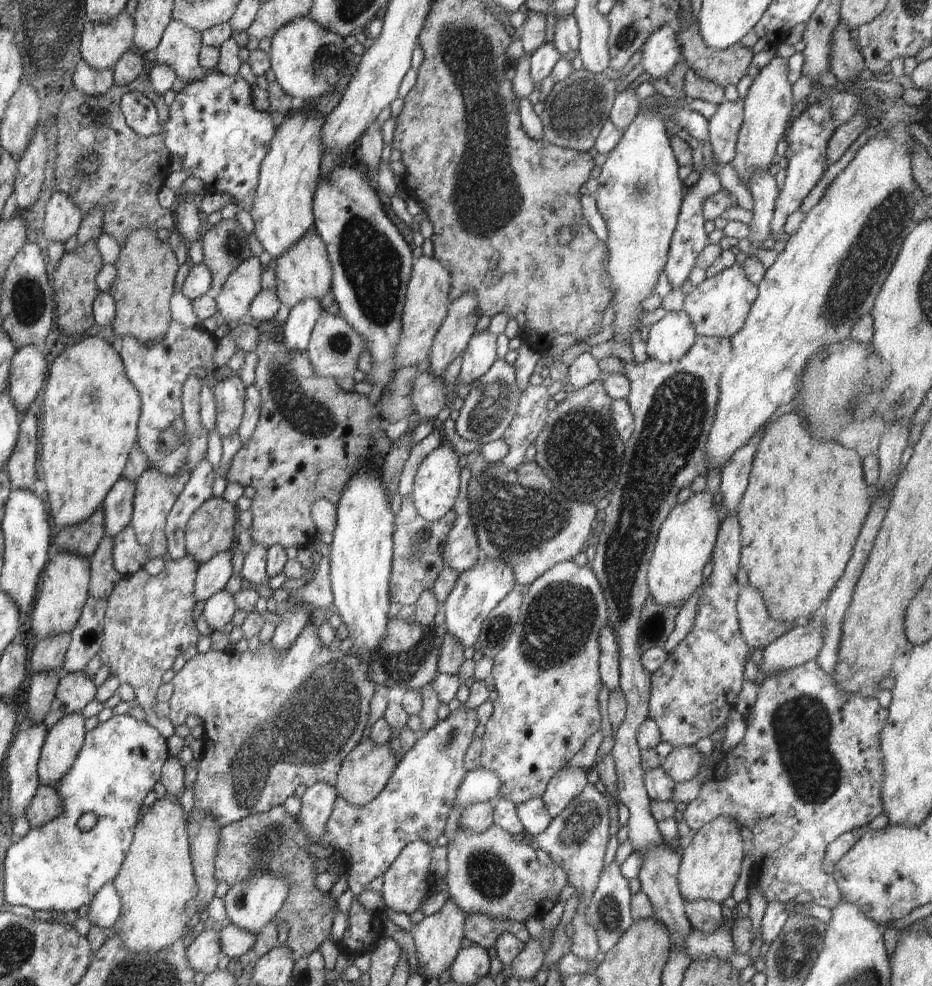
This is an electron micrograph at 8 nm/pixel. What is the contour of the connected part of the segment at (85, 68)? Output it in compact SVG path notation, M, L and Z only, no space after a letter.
M81 59L74 70L73 84L88 96L95 97L104 94L115 84L113 70L94 70L84 59Z

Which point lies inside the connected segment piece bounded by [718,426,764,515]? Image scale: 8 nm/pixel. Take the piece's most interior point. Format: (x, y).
(735, 473)

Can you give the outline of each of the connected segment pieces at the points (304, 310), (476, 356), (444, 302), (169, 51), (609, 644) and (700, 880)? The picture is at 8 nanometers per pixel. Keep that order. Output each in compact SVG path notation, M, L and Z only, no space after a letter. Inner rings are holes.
M312 297L296 303L290 309L289 317L281 328L283 342L295 351L306 351L312 329L320 318L322 306L319 300Z
M489 330L472 335L468 346L464 349L464 354L462 354L459 373L462 383L472 384L490 370L498 358L496 339L497 336L494 336Z
M422 255L413 260L411 277L407 286L405 305L401 318L401 337L395 348L396 370L418 363L429 356L429 350L447 315L451 300L449 272L434 257Z
M172 19L156 47L157 62L172 66L176 77L182 78L186 83L200 80L208 73L199 61L202 45L200 31L192 30L187 24Z
M604 625L599 636L599 675L608 690L620 689L619 681L619 646L612 627Z
M718 817L693 834L692 842L680 854L681 863L677 879L684 900L714 901L722 905L726 898L732 896L747 849L740 829L734 819Z

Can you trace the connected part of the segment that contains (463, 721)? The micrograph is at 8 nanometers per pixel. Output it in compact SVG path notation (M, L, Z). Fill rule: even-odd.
M462 704L447 719L439 720L430 730L419 735L414 746L394 769L380 794L363 807L347 803L340 795L327 822L322 846L333 846L349 856L347 889L355 896L383 874L402 849L411 842L436 842L444 834L446 819L455 804L459 786L468 772L464 755L478 728L476 709Z

